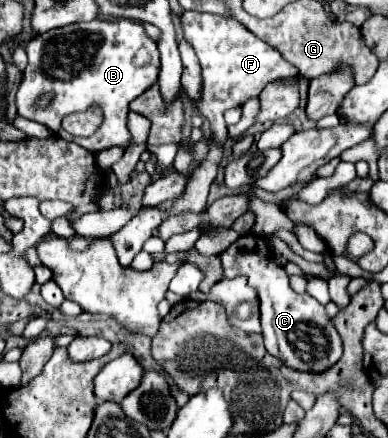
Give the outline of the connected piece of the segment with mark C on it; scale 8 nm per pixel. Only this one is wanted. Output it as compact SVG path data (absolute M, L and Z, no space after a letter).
M241 236L225 252L221 252L225 278L231 278L231 274L243 274L249 278L249 286L257 288L261 300L261 326L267 352L277 356L285 366L293 370L321 374L341 360L341 336L333 326L333 318L325 312L325 306L309 294L293 292L287 282L287 272L277 266L269 256L271 252L267 248L265 238Z

